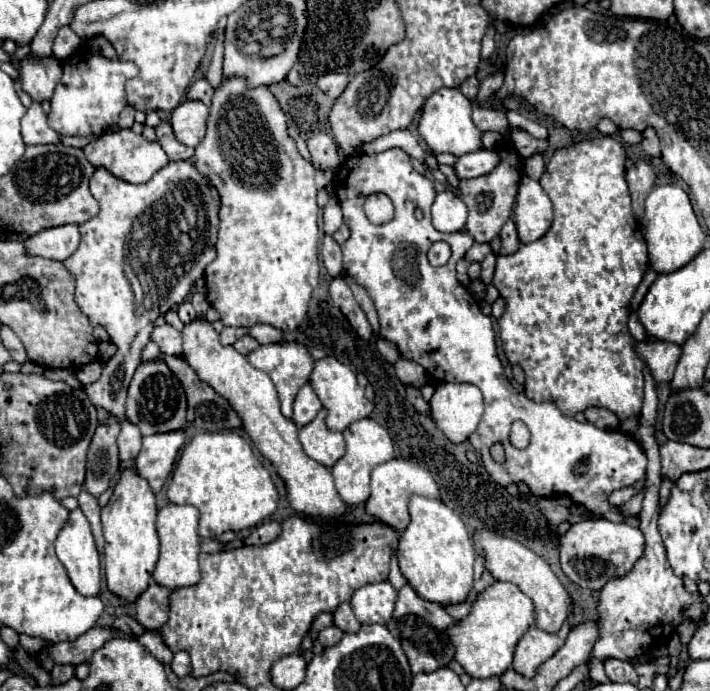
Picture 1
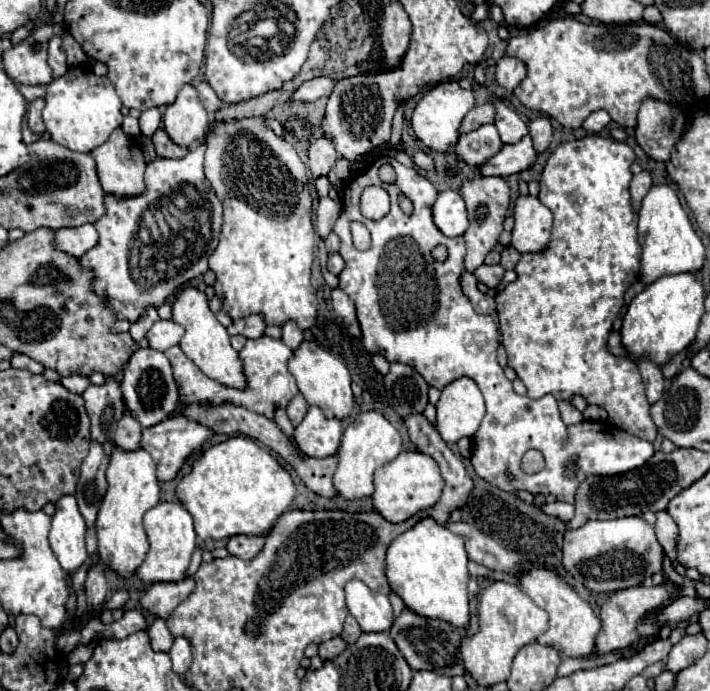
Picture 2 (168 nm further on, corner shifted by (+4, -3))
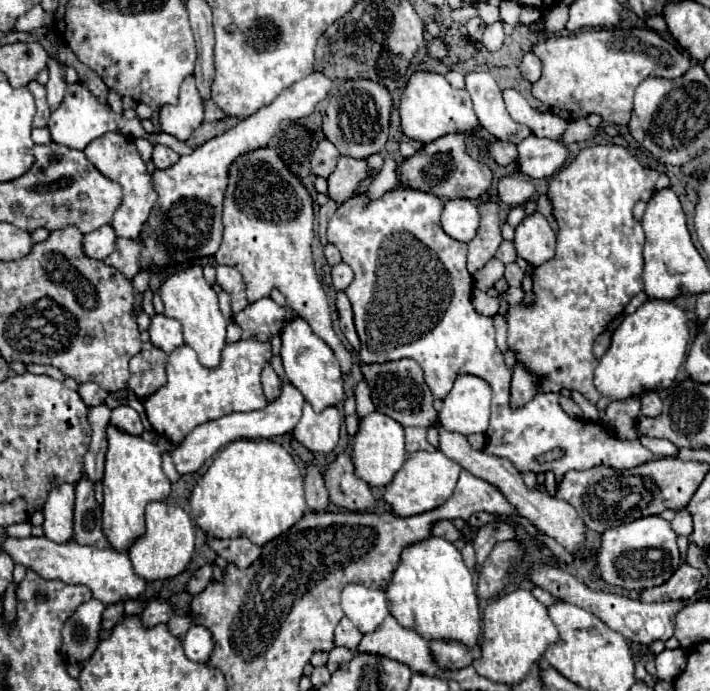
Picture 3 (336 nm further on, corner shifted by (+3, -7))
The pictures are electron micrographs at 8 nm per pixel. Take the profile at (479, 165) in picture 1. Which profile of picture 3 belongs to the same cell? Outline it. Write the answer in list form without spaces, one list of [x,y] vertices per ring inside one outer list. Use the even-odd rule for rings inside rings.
[[[530,134],[518,144],[518,156],[522,174],[530,178],[548,178],[564,166],[568,148],[558,140],[538,138]]]

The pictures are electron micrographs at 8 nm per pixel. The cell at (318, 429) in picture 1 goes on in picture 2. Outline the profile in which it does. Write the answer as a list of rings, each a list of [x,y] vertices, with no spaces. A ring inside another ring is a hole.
[[[311,406],[303,422],[295,428],[295,442],[307,456],[327,458],[337,454],[341,434],[343,428],[339,420],[329,420],[319,408]]]

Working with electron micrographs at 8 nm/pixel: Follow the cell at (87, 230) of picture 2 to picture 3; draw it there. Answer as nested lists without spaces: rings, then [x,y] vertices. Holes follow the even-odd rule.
[[[102,226],[84,236],[84,252],[90,258],[104,260],[114,252],[114,248],[116,248],[116,234],[112,226]]]

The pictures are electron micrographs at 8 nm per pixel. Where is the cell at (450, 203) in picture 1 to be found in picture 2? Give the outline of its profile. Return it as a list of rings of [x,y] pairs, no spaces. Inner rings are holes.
[[[455,190],[439,192],[433,204],[433,222],[449,238],[461,236],[467,230],[469,226],[467,210],[465,210],[465,202],[459,196],[459,192]]]

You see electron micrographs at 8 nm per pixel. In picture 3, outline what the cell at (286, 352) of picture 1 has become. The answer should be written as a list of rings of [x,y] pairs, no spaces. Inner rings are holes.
[[[242,338],[238,342],[226,344],[222,350],[220,366],[216,368],[202,366],[190,346],[184,344],[176,348],[166,364],[166,386],[148,396],[144,404],[152,428],[172,444],[180,444],[196,426],[204,422],[218,420],[232,412],[262,410],[266,406],[266,398],[260,384],[260,372],[270,358],[270,342],[258,342],[256,338]]]

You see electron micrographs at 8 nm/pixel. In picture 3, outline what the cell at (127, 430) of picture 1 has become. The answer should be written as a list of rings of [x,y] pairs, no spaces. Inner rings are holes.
[[[126,404],[112,410],[110,422],[112,422],[114,426],[118,426],[120,430],[128,432],[128,434],[142,434],[142,432],[144,432],[142,422],[140,422],[140,414],[138,414],[134,408],[126,406]]]

